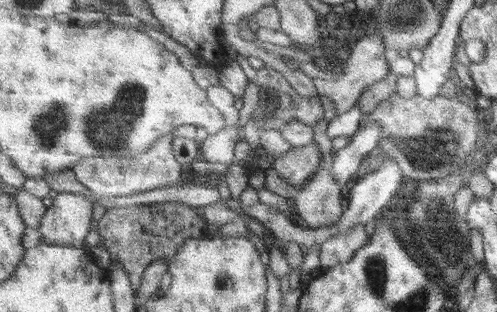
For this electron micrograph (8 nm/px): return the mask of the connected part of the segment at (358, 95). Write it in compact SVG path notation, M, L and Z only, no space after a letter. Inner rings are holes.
M368 32L364 38L357 42L352 50L341 78L337 78L337 80L315 79L320 95L326 95L334 100L335 109L338 111L337 115L351 111L358 104L368 87L378 81L383 81L392 72L390 66L390 56L392 54L393 52L388 49L381 34Z

